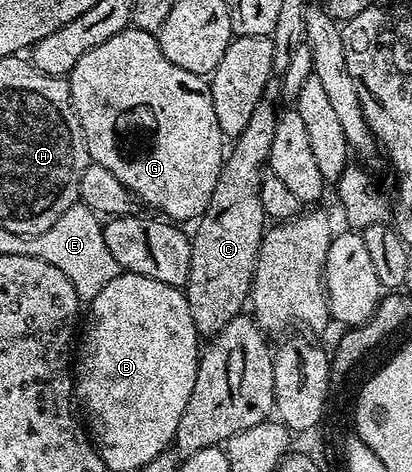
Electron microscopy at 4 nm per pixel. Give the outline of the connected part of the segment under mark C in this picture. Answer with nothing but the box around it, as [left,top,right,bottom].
[183,79,281,334]

